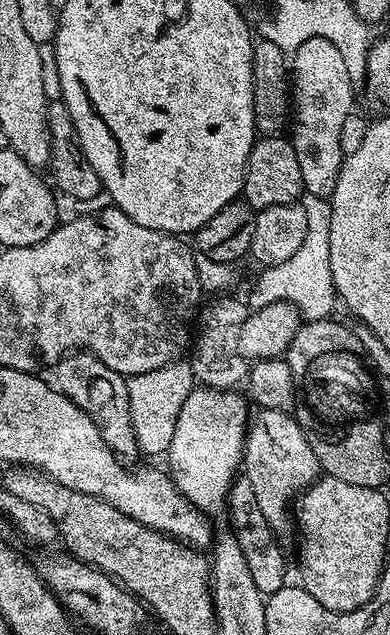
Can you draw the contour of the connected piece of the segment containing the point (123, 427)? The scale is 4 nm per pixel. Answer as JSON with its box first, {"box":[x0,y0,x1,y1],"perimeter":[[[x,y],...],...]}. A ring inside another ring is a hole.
{"box":[52,353,140,464],"perimeter":[[[89,353],[67,354],[66,358],[54,364],[52,374],[58,378],[56,380],[58,390],[92,417],[92,421],[100,429],[100,437],[104,437],[104,445],[108,445],[108,449],[112,449],[114,456],[123,463],[133,464],[137,460],[134,458],[139,458],[140,452],[136,433],[132,429],[127,376],[108,369],[104,361]]]}

